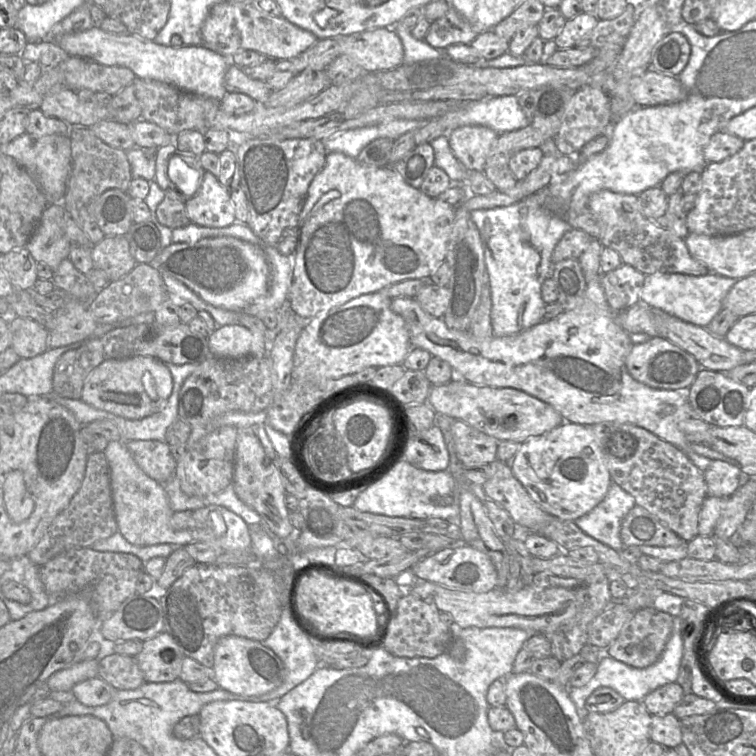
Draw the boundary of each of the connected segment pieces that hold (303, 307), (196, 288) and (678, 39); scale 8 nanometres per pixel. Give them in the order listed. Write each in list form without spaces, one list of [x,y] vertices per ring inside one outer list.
[[[341,152],[328,153],[322,170],[314,177],[309,188],[303,209],[299,216],[300,235],[296,251],[290,256],[293,266],[293,281],[288,292],[288,301],[295,314],[303,319],[312,319],[319,313],[341,306],[361,295],[379,292],[398,282],[411,279],[429,279],[445,260],[447,245],[455,220],[455,206],[438,198],[424,194],[419,188],[407,184],[392,166],[377,167],[359,162]]]
[[[231,236],[203,238],[195,243],[172,243],[166,246],[150,263],[162,276],[172,277],[214,307],[241,312],[243,308],[264,295],[269,287],[270,269],[262,243],[253,244]]]
[[[669,32],[653,48],[650,70],[678,76],[686,67],[691,54],[687,38],[679,32]]]

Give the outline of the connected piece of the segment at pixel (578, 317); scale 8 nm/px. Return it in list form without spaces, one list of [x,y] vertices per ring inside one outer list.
[[[600,276],[587,282],[585,299],[579,307],[506,337],[477,338],[469,331],[451,329],[442,318],[425,312],[415,298],[394,298],[391,309],[405,320],[412,347],[427,350],[432,356],[448,362],[457,378],[479,386],[523,391],[551,405],[565,423],[592,426],[610,422],[644,428],[687,454],[703,474],[708,496],[730,497],[747,478],[738,466],[699,455],[692,450],[691,443],[679,428],[682,421],[692,417],[691,407],[683,391],[654,389],[636,381],[629,374],[625,361],[634,344],[630,334],[615,320],[614,313],[617,312],[611,309],[606,300]]]

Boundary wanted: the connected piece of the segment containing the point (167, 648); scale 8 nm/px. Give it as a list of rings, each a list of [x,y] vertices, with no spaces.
[[[161,632],[143,641],[142,650],[135,656],[135,659],[145,682],[171,682],[178,679],[184,657],[172,637]]]

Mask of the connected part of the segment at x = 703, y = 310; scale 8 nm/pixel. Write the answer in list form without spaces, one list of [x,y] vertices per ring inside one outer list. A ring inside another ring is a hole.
[[[654,273],[647,275],[640,293],[640,302],[658,308],[688,323],[707,327],[712,319],[723,310],[723,300],[739,279],[714,273],[693,276],[679,273]]]

